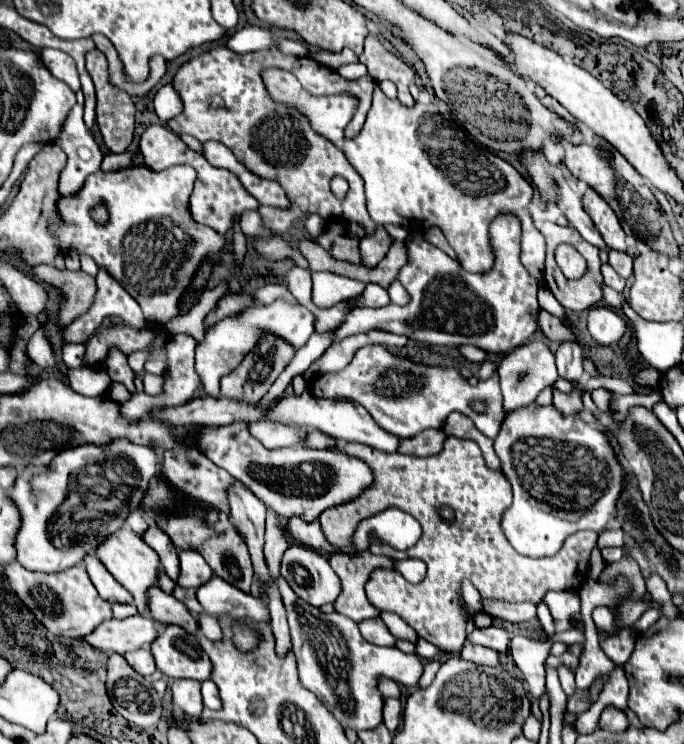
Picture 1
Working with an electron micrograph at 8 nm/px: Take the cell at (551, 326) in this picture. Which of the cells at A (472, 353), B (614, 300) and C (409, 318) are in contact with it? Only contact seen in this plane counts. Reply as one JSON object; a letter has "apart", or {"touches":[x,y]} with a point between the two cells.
{"A":"apart","B":"apart","C":{"touches":[538,318]}}

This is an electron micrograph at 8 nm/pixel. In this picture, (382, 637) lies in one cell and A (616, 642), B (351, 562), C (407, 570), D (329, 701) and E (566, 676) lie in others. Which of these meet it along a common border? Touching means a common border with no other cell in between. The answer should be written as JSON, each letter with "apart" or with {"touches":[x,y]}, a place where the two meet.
{"A":"apart","B":{"touches":[368,618]},"C":"apart","D":{"touches":[371,641]},"E":"apart"}

